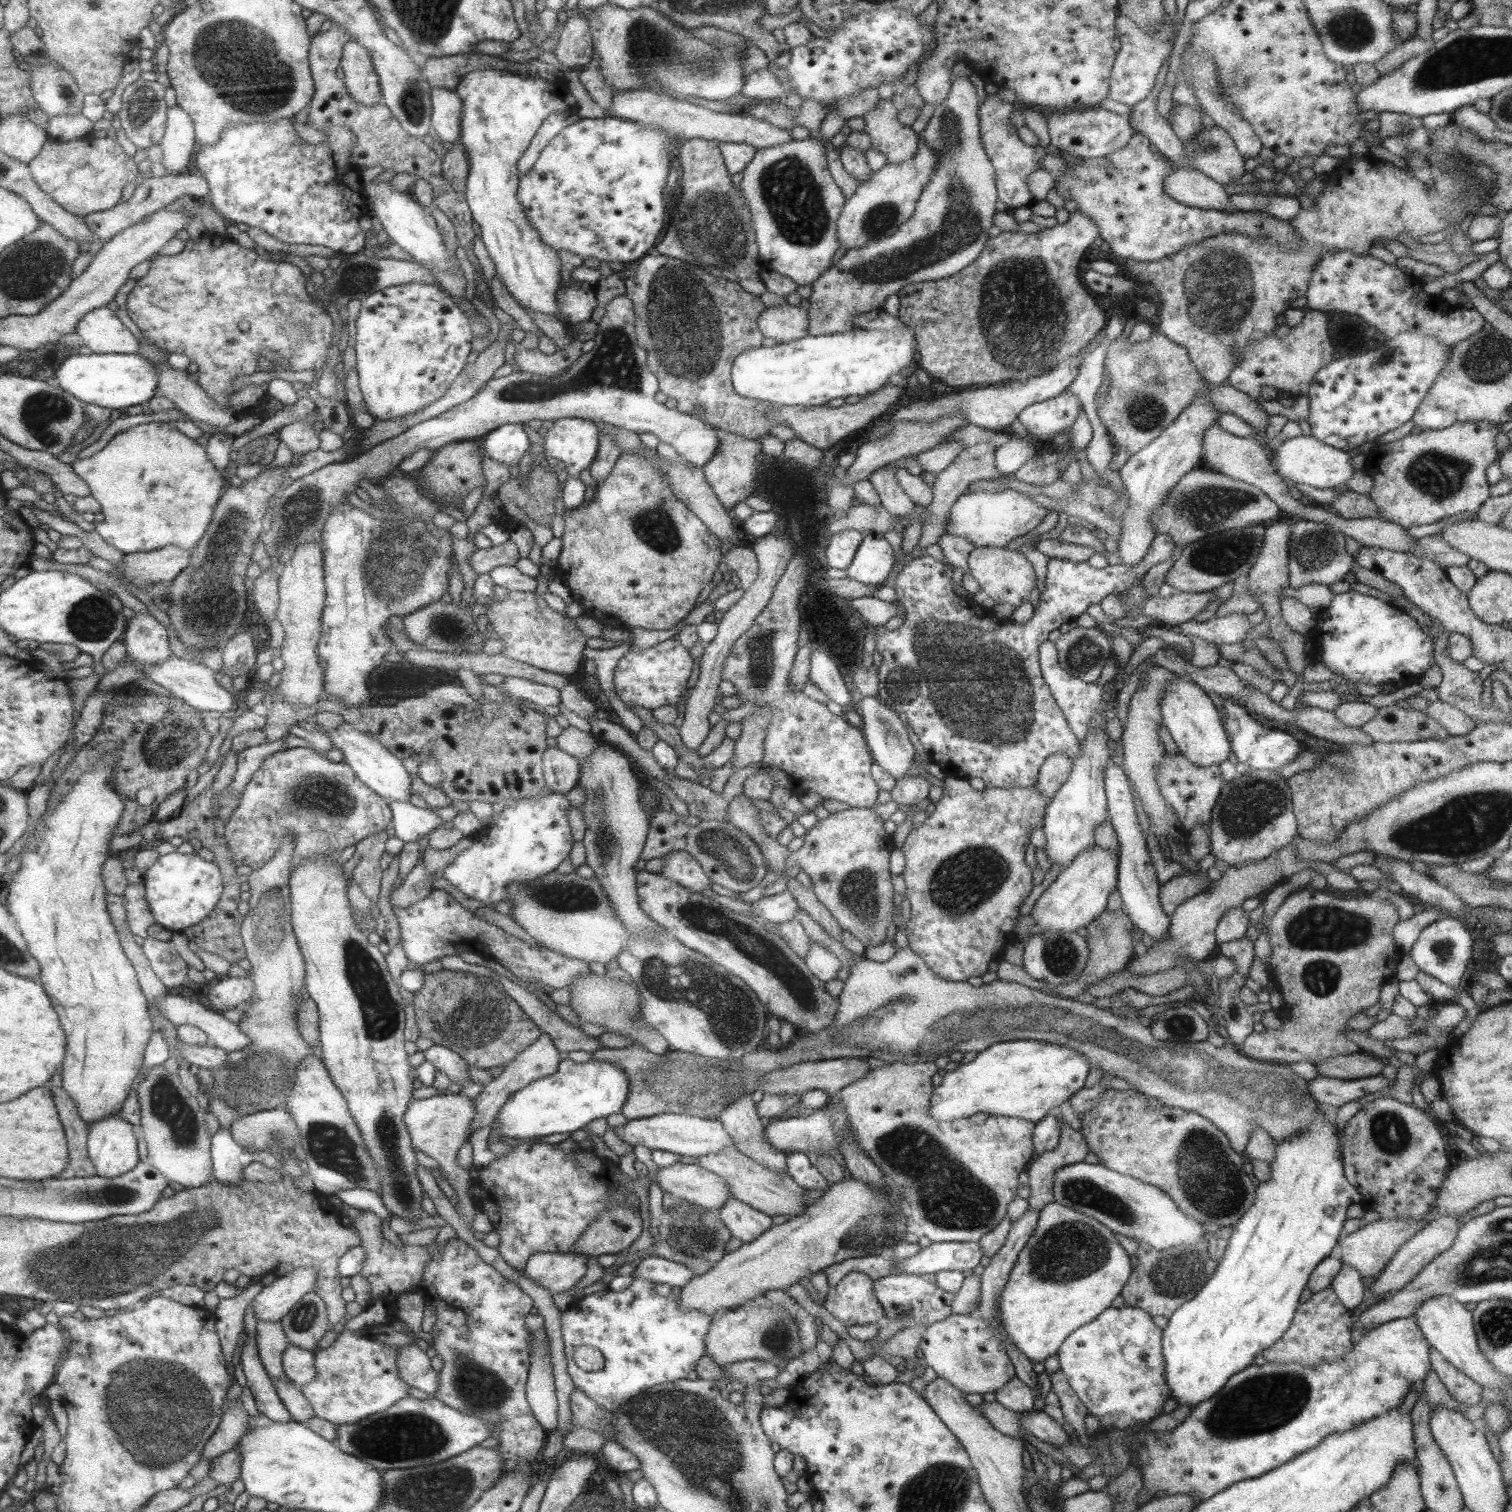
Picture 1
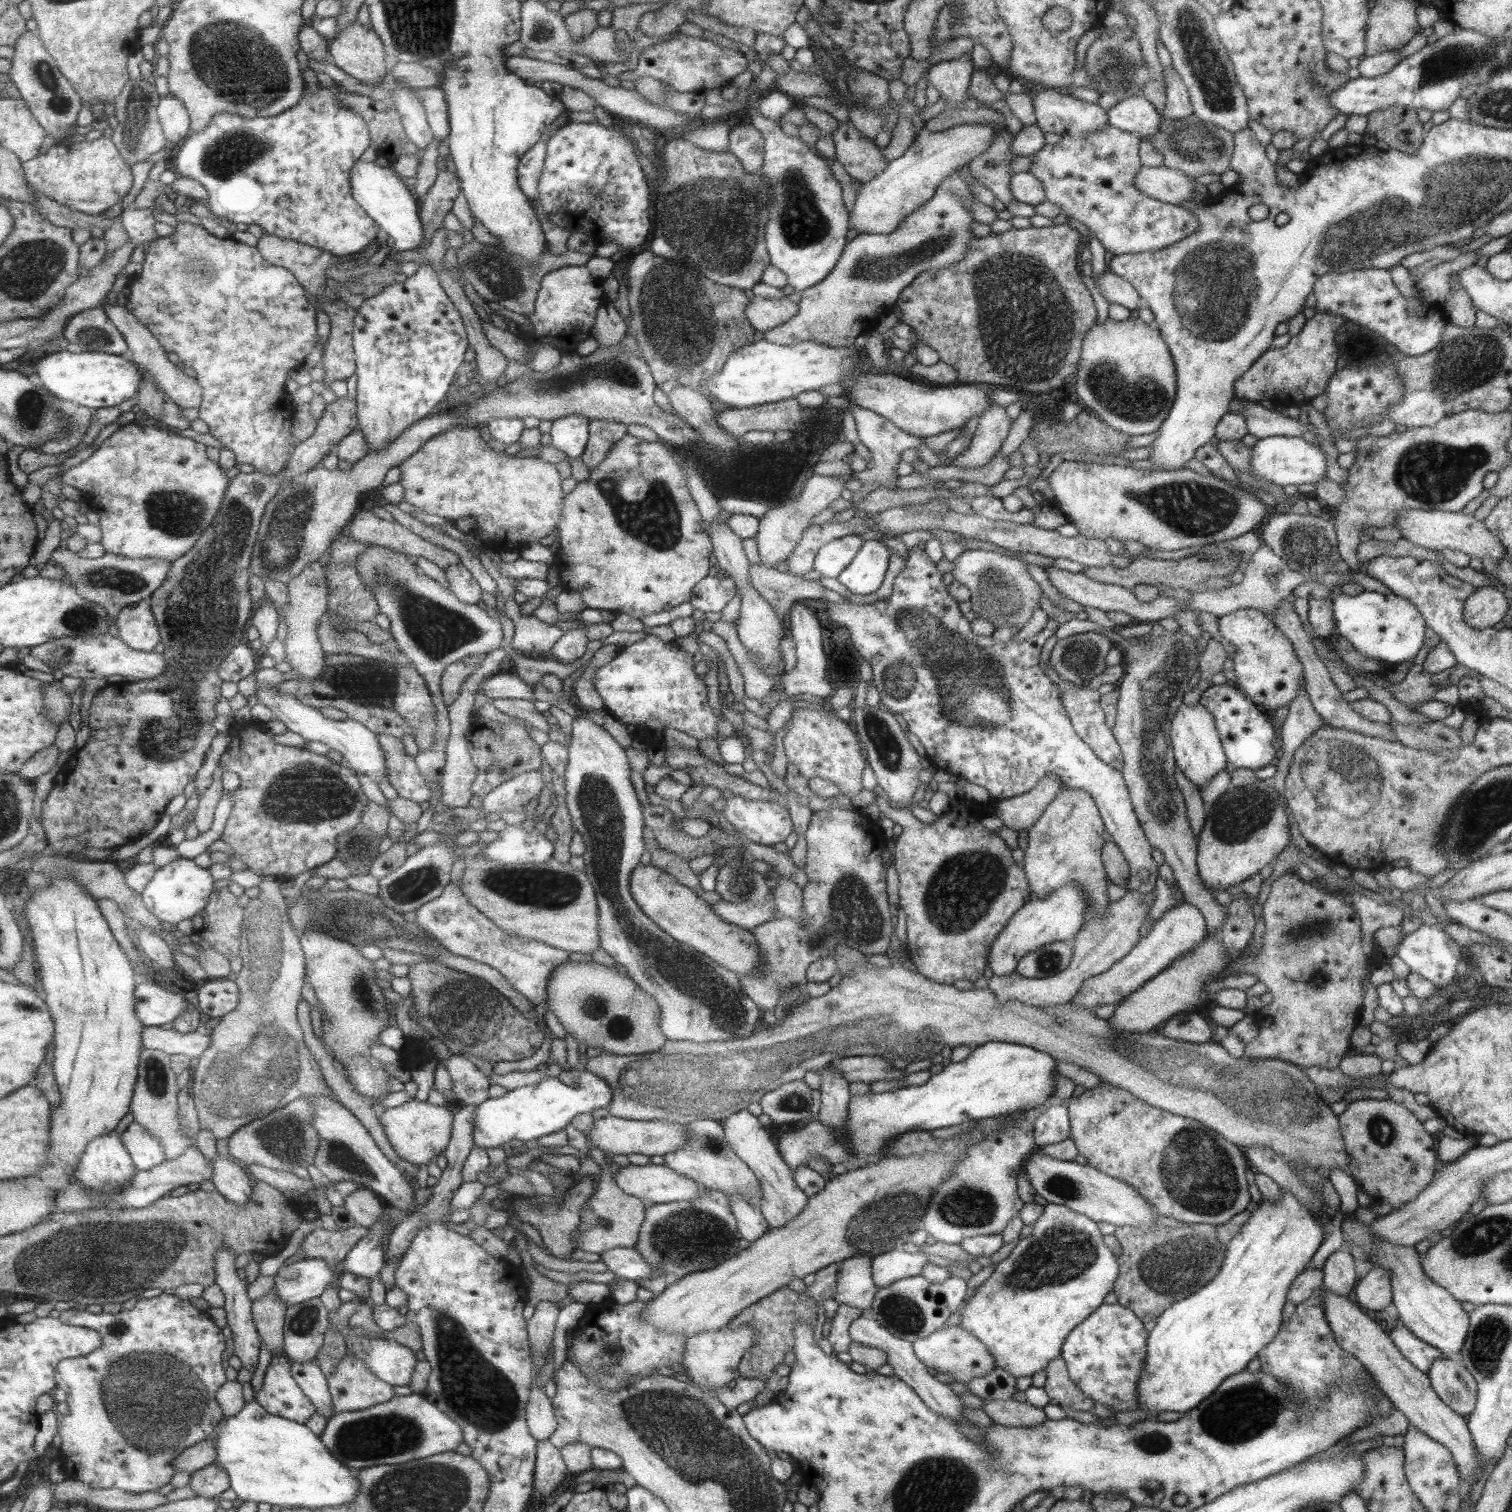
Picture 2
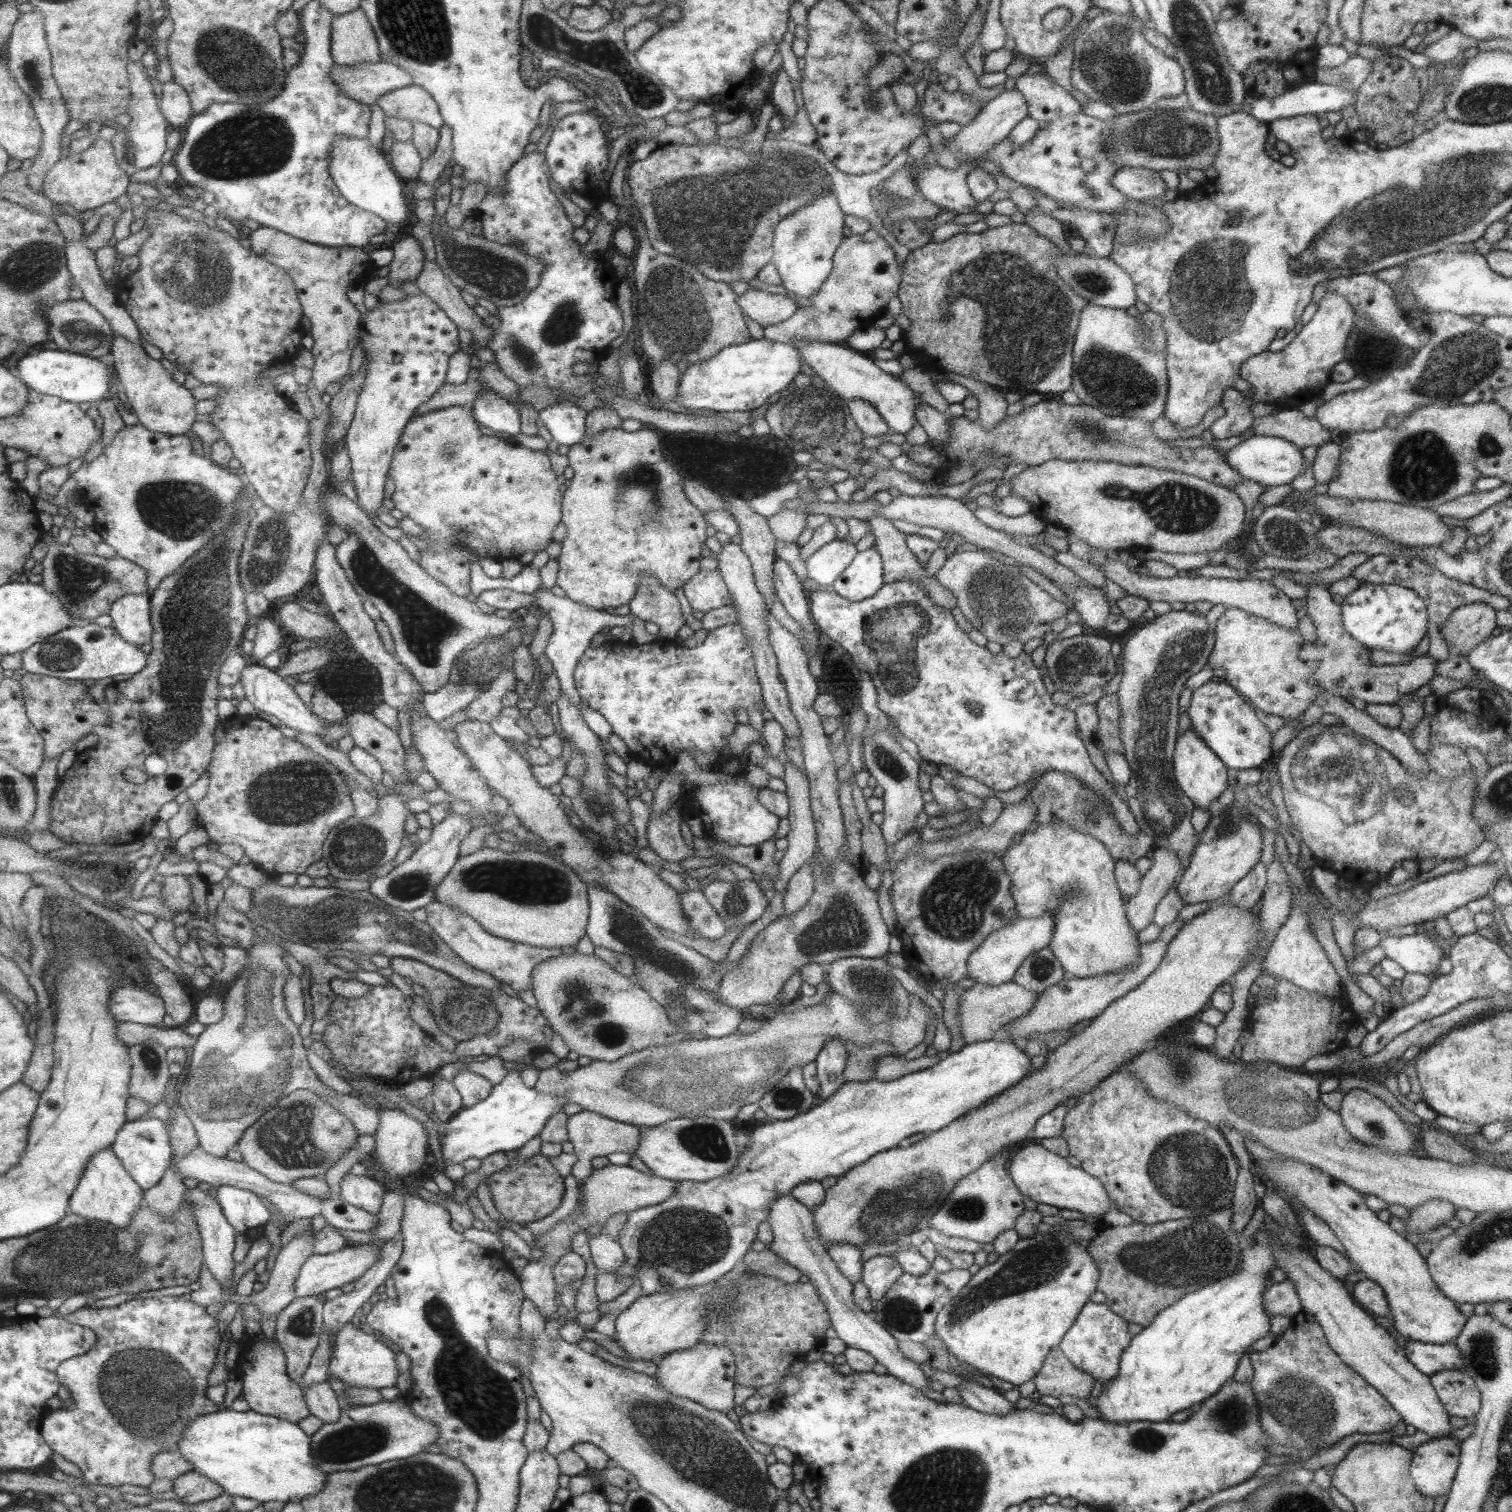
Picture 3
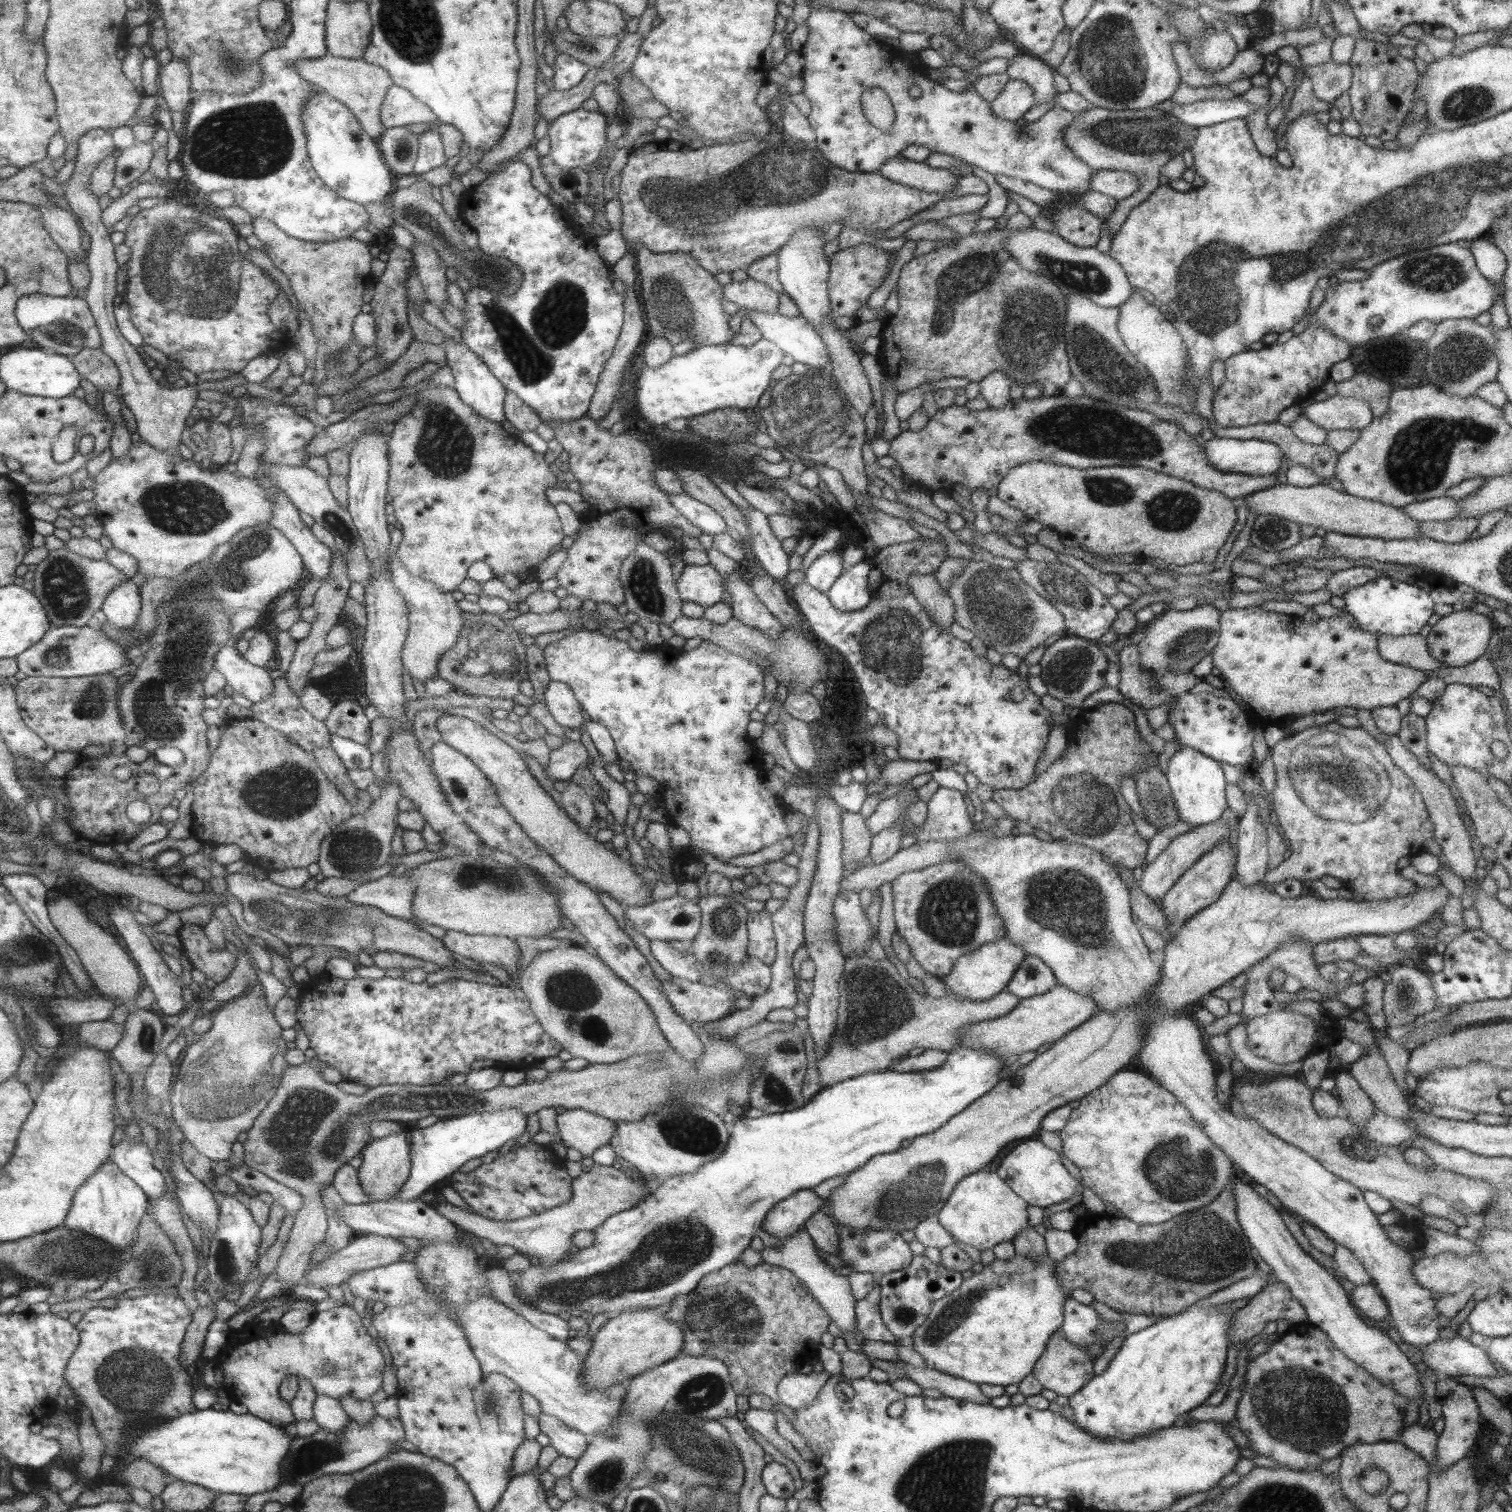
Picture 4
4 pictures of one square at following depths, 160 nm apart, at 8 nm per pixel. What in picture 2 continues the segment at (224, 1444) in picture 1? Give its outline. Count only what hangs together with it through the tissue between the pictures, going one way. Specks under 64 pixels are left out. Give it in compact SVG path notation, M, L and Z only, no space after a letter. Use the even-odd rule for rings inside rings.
M215 1436L202 1440L184 1450L176 1459L172 1460L172 1465L177 1471L194 1473L196 1470L205 1468L216 1462L217 1451L214 1446Z

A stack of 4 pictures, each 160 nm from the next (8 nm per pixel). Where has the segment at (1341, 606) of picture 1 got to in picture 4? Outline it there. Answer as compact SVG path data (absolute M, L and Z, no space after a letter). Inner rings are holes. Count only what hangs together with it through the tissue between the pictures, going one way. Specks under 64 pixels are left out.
M1377 577L1357 588L1350 588L1344 595L1343 610L1353 616L1361 632L1369 632L1373 637L1379 636L1409 636L1419 633L1419 629L1427 624L1427 618L1434 613L1434 602L1422 588L1416 584L1401 582L1389 577Z

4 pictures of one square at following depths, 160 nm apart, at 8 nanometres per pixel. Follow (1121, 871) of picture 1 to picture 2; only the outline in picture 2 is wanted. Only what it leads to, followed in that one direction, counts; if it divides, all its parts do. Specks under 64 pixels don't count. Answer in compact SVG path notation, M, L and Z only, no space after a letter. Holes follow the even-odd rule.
M918 545L907 548L908 555L906 558L906 565L901 569L901 572L897 573L894 578L894 584L892 586L892 593L884 599L877 599L871 601L871 604L856 604L856 603L836 603L828 602L826 604L827 618L836 624L837 630L849 634L848 640L852 643L853 648L857 650L861 661L868 667L868 671L872 674L872 684L875 686L877 692L879 692L880 704L885 710L900 714L902 717L903 725L908 729L913 736L917 737L917 740L923 745L928 759L932 765L935 765L936 769L945 770L949 774L955 774L968 782L981 786L989 795L995 800L1006 799L1012 796L1024 794L1031 790L1031 788L1037 785L1037 781L1041 780L1047 773L1053 773L1061 779L1064 787L1071 789L1077 789L1084 791L1089 795L1097 807L1100 814L1103 826L1106 830L1106 836L1113 841L1117 848L1122 852L1125 860L1128 862L1129 876L1126 879L1126 888L1129 891L1137 891L1140 893L1146 893L1154 888L1155 878L1157 878L1158 866L1151 858L1152 846L1147 842L1143 829L1135 816L1127 786L1122 778L1122 773L1116 769L1111 768L1108 764L1101 762L1095 753L1077 736L1077 733L1073 730L1070 724L1063 706L1059 700L1059 692L1057 692L1057 686L1045 676L1039 668L1039 656L1041 654L1041 648L1047 638L1054 635L1059 624L1054 622L1053 618L1048 618L1046 625L1041 629L1039 633L1029 639L1023 640L1023 642L1016 642L1010 638L1005 643L995 643L991 636L981 636L971 633L970 622L962 617L959 609L957 608L958 602L953 600L947 591L947 586L941 583L941 573L935 569L935 564L927 557L923 548ZM867 663L869 663L867 665ZM1143 870L1148 871L1147 878L1141 880L1141 872Z

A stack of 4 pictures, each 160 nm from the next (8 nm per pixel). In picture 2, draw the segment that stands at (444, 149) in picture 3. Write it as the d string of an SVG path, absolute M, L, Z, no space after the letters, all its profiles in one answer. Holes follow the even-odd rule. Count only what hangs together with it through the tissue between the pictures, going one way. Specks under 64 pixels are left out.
M434 138L429 146L424 149L423 158L420 160L420 168L416 185L412 188L415 195L422 200L431 191L431 188L437 183L439 179L439 148L443 144L443 138Z

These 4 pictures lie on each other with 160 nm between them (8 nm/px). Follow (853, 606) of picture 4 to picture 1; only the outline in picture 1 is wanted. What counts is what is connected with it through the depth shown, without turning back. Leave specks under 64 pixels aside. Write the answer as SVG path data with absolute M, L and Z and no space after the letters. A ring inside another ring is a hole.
M867 533L845 569L846 577L865 586L875 586L886 580L893 564L893 549L883 535Z

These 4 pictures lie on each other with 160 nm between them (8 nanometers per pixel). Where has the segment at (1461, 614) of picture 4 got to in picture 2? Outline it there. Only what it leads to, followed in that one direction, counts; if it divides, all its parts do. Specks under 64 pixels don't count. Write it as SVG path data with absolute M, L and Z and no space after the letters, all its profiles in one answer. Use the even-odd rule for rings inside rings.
M1495 585L1477 587L1462 605L1463 622L1477 630L1497 624L1509 609L1502 590Z

